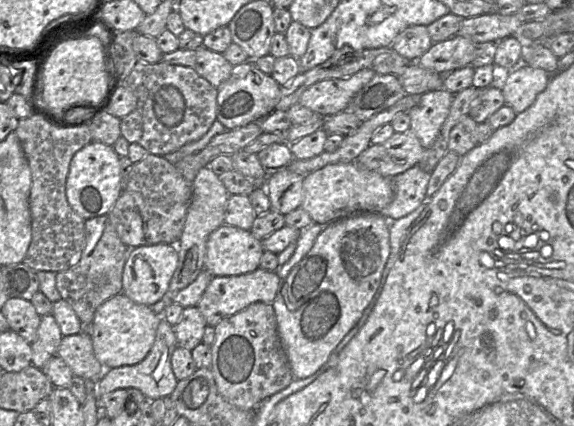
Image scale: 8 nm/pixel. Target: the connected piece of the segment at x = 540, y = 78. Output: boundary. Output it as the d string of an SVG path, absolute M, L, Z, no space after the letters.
M519 64L501 77L500 86L505 103L516 114L524 111L546 88L551 76L552 74L541 68Z

